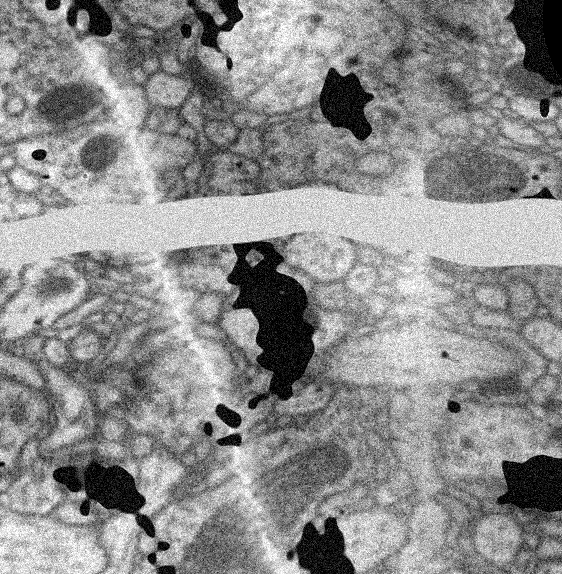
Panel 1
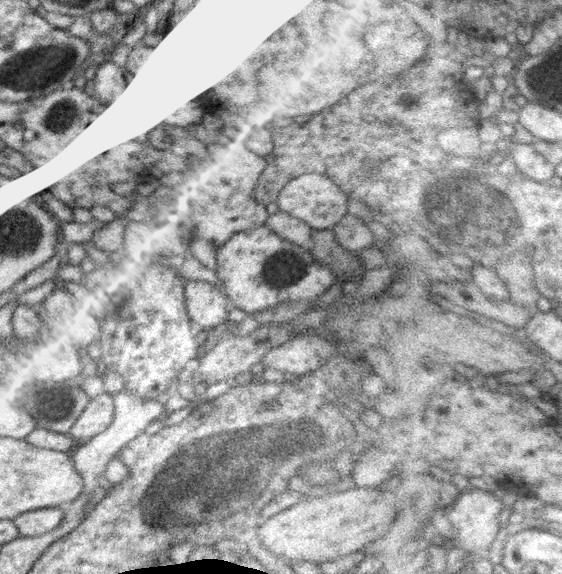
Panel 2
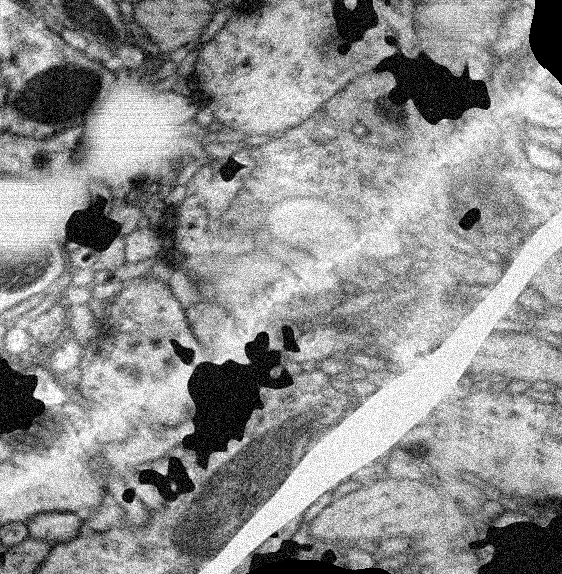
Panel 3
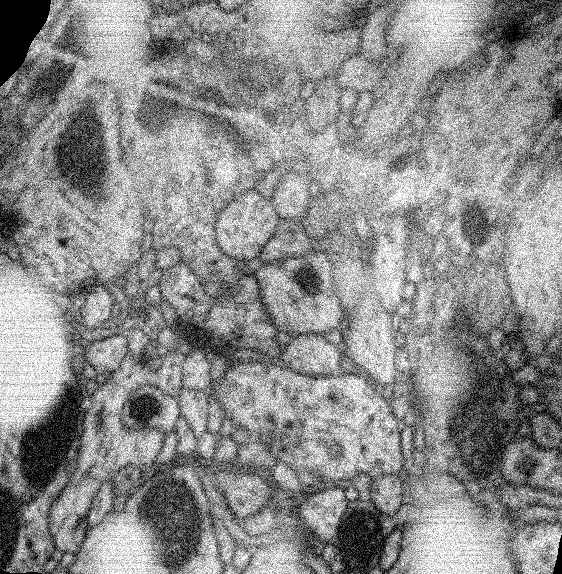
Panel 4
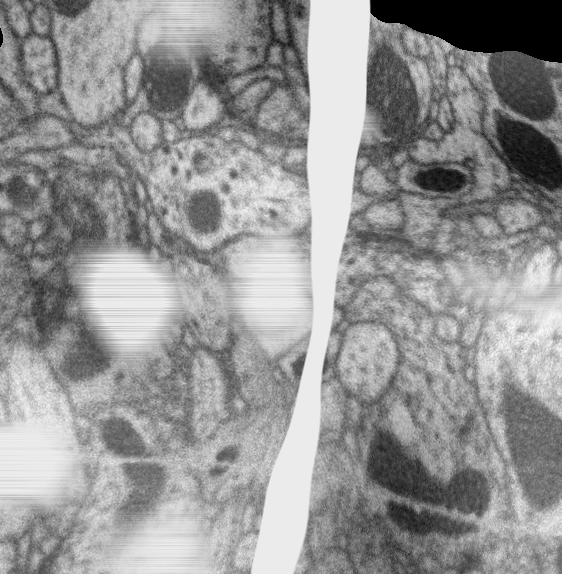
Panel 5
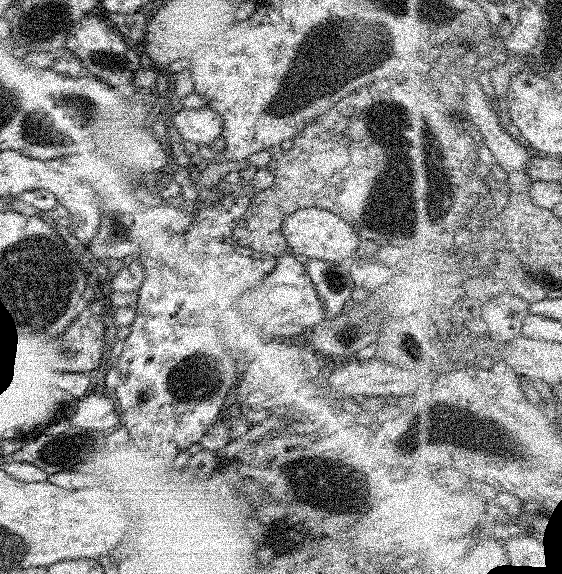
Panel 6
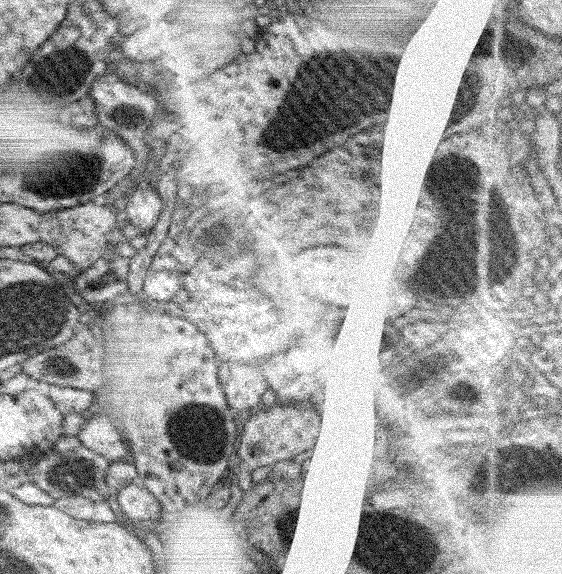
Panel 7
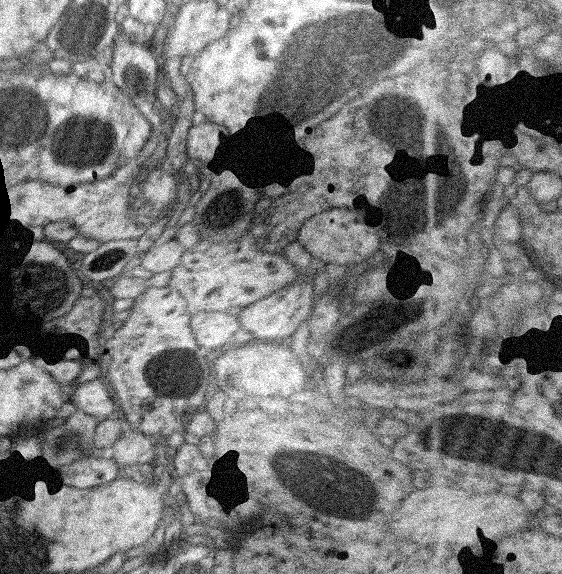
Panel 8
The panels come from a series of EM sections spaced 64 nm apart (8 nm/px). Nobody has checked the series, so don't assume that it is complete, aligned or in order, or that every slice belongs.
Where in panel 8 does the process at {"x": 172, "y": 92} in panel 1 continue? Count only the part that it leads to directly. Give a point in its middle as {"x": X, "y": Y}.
{"x": 210, "y": 142}

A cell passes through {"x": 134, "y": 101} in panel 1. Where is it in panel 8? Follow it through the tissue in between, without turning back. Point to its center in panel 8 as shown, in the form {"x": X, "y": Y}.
{"x": 162, "y": 191}

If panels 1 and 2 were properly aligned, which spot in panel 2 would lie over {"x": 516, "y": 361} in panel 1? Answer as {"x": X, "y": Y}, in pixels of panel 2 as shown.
{"x": 513, "y": 354}

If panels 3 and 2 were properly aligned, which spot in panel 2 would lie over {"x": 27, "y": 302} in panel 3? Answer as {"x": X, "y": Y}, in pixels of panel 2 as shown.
{"x": 29, "y": 278}

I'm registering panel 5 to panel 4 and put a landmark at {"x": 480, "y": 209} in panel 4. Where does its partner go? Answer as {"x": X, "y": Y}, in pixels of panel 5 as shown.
{"x": 114, "y": 445}

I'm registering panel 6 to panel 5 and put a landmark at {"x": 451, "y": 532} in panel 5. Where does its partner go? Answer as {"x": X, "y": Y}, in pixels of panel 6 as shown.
{"x": 436, "y": 143}

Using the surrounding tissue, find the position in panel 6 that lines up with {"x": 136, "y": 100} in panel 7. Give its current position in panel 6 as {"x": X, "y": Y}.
{"x": 121, "y": 51}

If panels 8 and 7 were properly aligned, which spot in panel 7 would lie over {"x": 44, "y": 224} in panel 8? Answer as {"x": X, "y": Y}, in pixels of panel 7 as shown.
{"x": 26, "y": 243}

